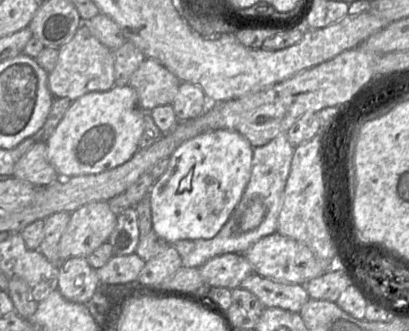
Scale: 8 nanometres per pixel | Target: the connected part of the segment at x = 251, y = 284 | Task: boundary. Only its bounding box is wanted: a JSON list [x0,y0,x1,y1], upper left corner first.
[240,273,310,313]

